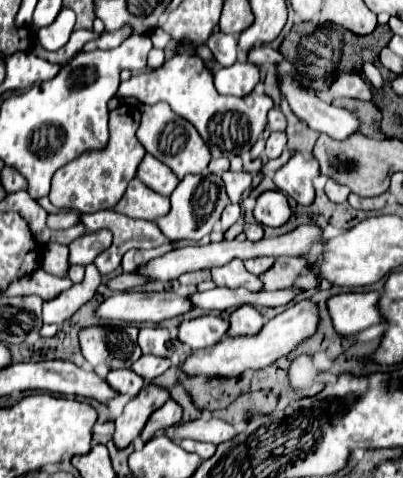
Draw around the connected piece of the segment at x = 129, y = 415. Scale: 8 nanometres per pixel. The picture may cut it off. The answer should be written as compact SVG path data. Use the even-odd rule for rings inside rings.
M148 383L140 395L136 395L126 407L124 413L116 419L116 431L114 431L114 443L116 447L128 447L136 435L142 433L148 417L152 411L162 407L170 399L170 391L166 387Z

